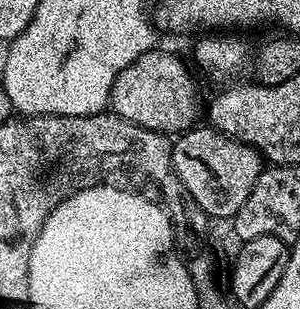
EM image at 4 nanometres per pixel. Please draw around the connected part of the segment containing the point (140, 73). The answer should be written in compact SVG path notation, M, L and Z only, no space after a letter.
M153 49L116 75L110 107L115 114L142 129L160 131L169 137L192 130L202 115L202 103L196 96L196 79L176 55Z

